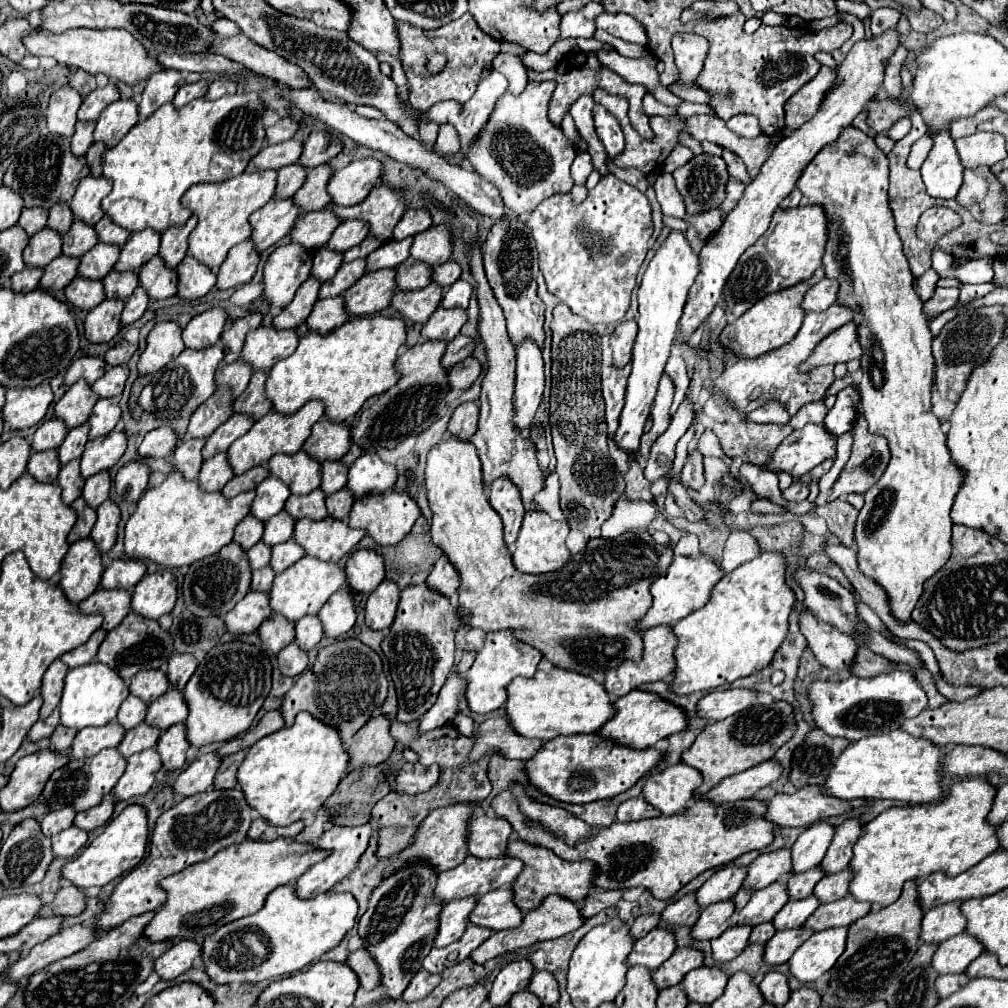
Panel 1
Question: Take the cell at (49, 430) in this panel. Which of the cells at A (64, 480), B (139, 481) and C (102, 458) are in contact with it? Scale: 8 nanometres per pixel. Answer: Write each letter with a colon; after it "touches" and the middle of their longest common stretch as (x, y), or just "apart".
A: apart
B: apart
C: apart

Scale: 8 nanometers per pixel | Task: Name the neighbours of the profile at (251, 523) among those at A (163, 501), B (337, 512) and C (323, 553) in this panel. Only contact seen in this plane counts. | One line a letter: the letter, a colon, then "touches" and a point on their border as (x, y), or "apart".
A: touches (236, 525)
B: apart
C: apart

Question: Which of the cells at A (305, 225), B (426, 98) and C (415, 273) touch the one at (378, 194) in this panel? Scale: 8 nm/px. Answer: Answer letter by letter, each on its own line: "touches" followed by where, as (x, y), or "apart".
A: touches (334, 213)
B: apart
C: apart

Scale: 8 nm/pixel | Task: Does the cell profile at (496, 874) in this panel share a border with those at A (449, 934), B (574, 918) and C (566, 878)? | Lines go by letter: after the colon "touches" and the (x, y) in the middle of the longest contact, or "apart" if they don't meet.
A: touches (462, 898)
B: apart
C: touches (522, 868)

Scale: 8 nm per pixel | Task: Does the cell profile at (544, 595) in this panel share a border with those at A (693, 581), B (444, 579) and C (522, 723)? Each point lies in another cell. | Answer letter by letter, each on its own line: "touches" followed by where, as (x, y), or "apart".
A: touches (651, 594)
B: touches (458, 571)
C: touches (574, 671)

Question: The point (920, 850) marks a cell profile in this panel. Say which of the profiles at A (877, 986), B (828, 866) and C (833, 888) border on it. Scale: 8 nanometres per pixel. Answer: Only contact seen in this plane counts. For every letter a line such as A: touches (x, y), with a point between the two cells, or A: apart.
A: touches (898, 896)
B: touches (854, 844)
C: touches (850, 880)

